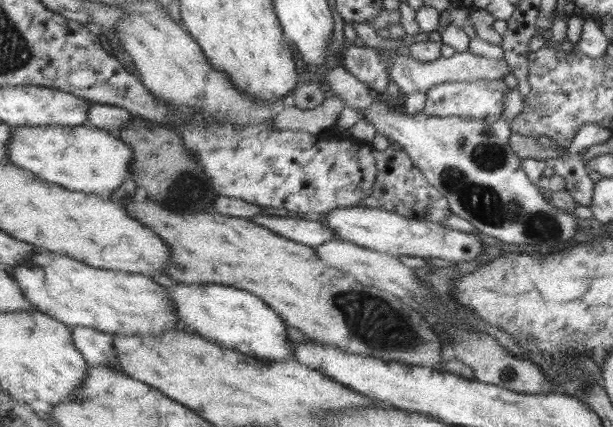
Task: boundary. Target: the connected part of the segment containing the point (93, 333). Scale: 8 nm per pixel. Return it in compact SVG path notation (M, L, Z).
M75 326L72 333L78 350L85 355L90 365L106 365L121 370L113 334L89 326Z

